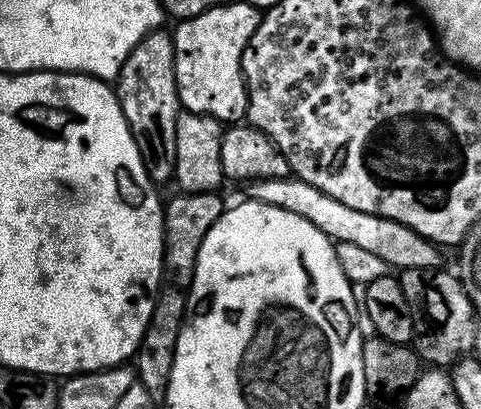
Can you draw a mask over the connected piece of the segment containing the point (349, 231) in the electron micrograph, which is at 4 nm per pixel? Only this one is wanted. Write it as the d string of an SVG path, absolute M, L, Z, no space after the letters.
M292 175L270 180L251 180L248 181L247 188L249 188L248 199L279 206L283 210L291 210L291 214L299 214L299 218L311 222L311 226L327 234L329 239L338 245L357 246L360 250L375 254L376 258L381 259L383 264L390 269L430 267L430 241L415 230L411 230L406 224L400 224L386 216L367 214L363 210L351 210L351 206L343 206L343 202L331 198L331 194L323 194L323 190L296 179Z

